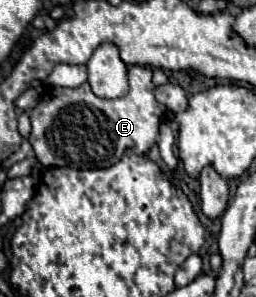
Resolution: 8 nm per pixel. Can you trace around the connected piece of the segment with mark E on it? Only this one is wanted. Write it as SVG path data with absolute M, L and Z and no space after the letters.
M129 66L129 92L117 100L97 98L85 82L83 86L73 90L51 88L29 114L29 142L35 150L35 158L43 166L95 170L113 166L123 158L127 150L133 150L137 156L143 156L157 142L165 106L161 106L153 96L151 68Z

